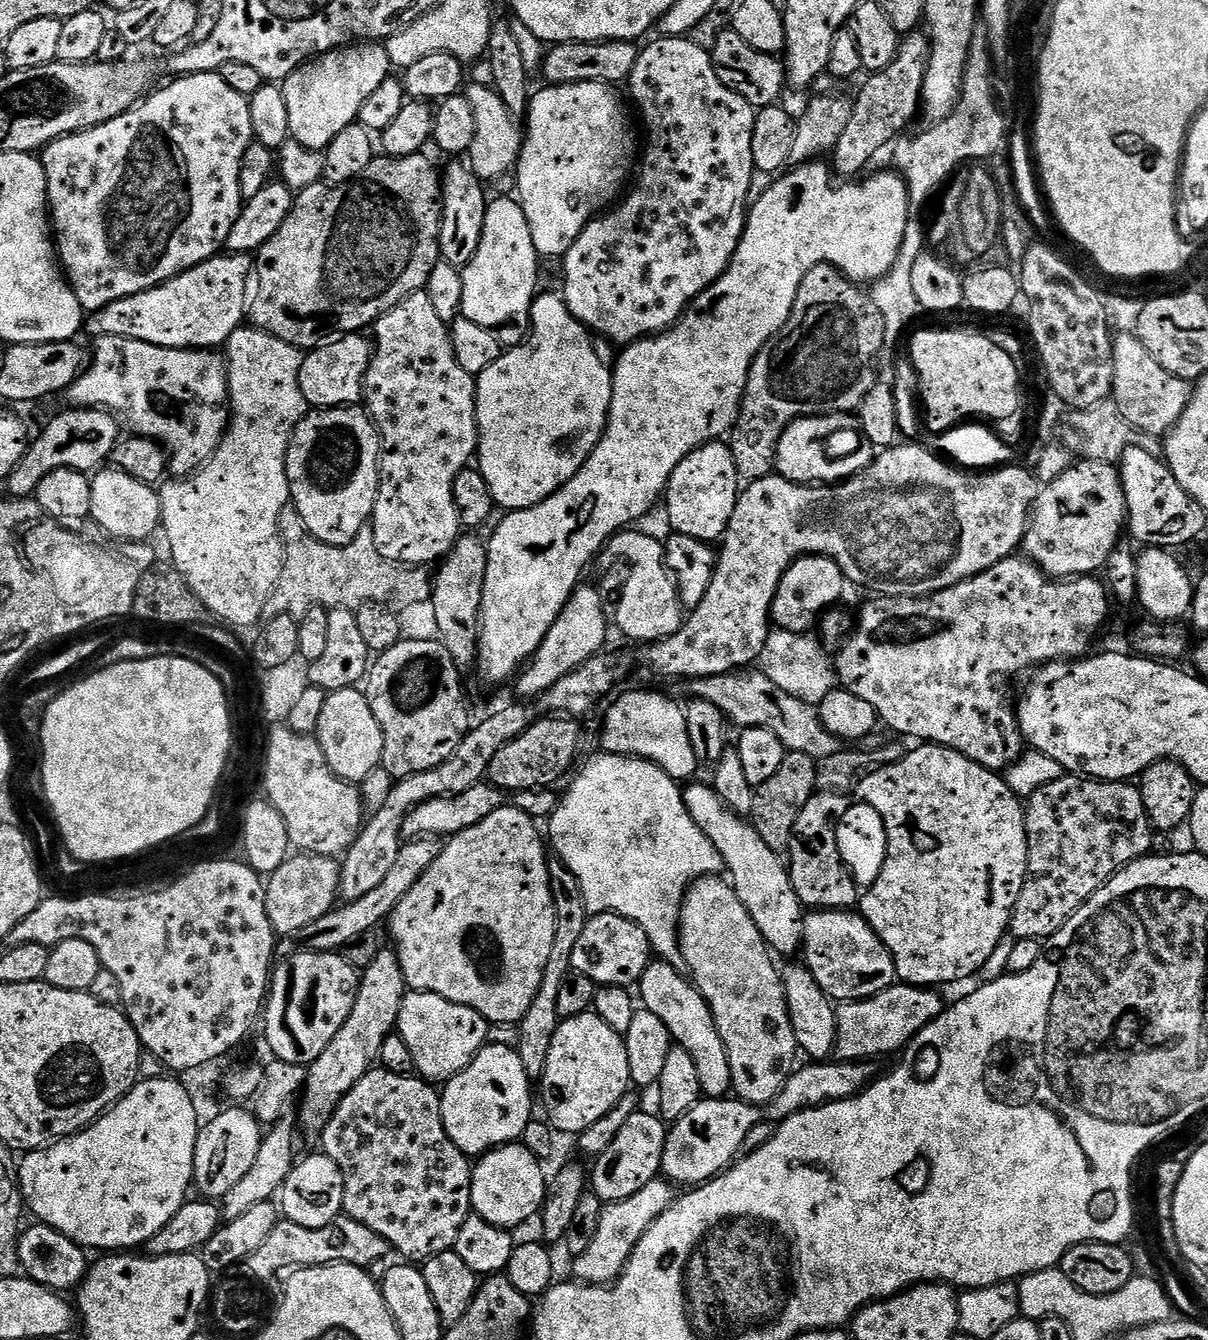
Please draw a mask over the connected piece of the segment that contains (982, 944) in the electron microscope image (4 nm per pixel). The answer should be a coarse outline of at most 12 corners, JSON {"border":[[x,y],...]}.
{"border":[[927,742],[857,780],[858,912],[917,986],[970,979],[1028,877],[1003,775]]}

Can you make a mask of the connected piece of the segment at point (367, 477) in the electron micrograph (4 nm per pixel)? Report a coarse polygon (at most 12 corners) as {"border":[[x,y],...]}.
{"border":[[360,406],[312,410],[286,458],[309,534],[369,523],[380,432]]}

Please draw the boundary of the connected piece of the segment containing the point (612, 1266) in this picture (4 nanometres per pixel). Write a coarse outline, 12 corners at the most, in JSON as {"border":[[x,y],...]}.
{"border":[[646,1182],[605,1203],[598,1234],[571,1262],[577,1281],[610,1284],[672,1204],[673,1185]]}

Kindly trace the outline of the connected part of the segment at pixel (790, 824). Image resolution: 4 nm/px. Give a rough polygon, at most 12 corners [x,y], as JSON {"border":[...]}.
{"border":[[788,752],[756,788],[750,823],[789,851],[795,822],[818,788],[817,761]]}

